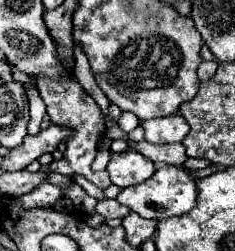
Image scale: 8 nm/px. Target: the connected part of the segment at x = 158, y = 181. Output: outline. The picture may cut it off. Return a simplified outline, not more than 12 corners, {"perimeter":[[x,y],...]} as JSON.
{"perimeter":[[157,167],[125,187],[121,205],[155,221],[193,209],[197,187],[183,167]]}

